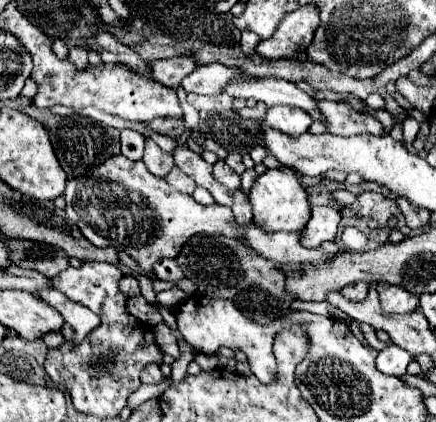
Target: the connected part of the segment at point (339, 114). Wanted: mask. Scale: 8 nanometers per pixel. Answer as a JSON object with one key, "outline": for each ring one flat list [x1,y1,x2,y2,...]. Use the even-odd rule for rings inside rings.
{"outline":[[318,101,320,111,328,119,328,131,334,135,350,137,360,133,370,133,376,137,384,135,384,127,380,125,378,117,370,113,362,113,352,109,346,103,332,103,332,101]]}

